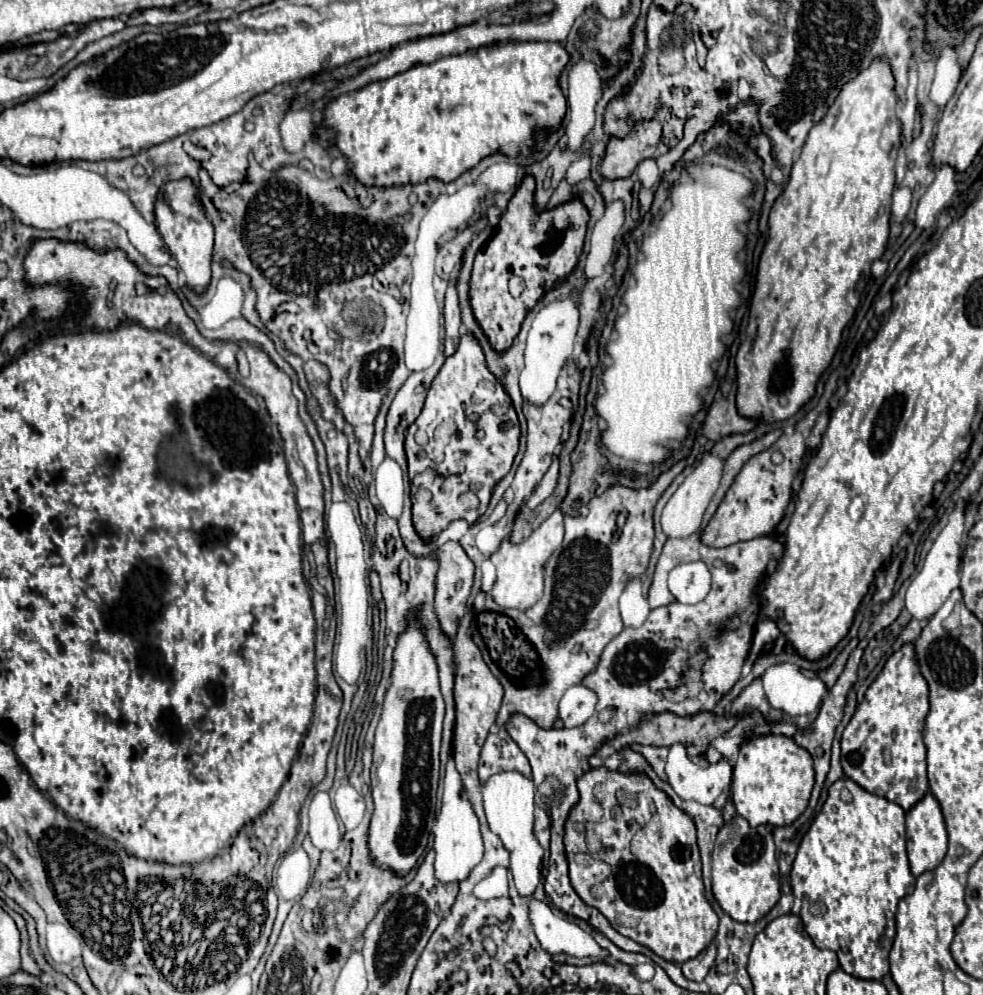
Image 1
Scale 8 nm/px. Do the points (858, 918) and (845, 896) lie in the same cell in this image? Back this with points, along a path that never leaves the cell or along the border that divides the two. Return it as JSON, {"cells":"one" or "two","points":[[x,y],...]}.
{"cells":"one","points":[[852,904]]}

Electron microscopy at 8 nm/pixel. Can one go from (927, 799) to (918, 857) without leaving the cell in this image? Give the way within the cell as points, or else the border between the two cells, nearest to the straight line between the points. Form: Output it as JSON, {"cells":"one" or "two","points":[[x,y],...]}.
{"cells":"one","points":[[921,809],[917,816],[923,832],[918,854]]}

